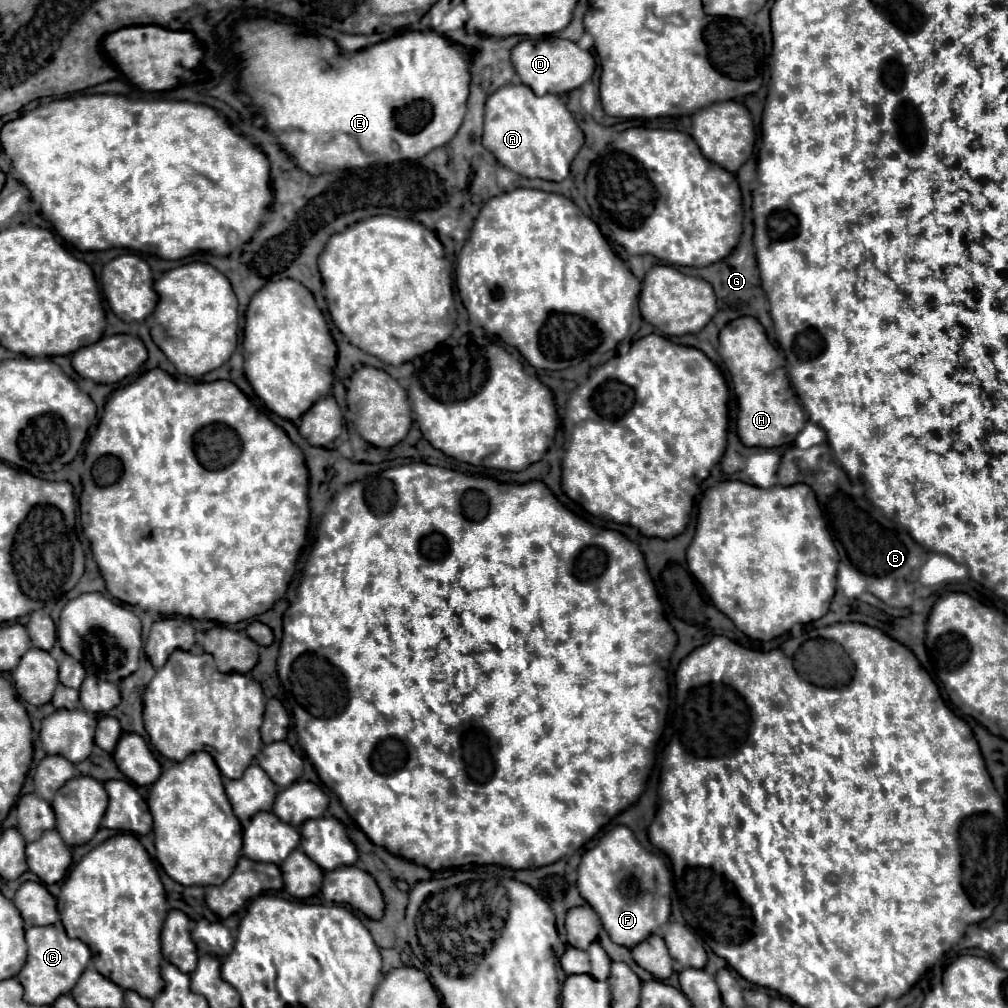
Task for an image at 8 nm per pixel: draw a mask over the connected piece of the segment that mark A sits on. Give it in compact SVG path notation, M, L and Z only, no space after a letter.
M507 84L499 88L495 94L489 96L485 104L485 132L483 132L483 146L493 152L493 156L505 168L527 176L527 178L543 178L561 182L570 174L571 160L575 158L585 142L584 134L577 122L573 120L571 112L567 110L563 100L554 94L535 96L533 90L525 84Z

